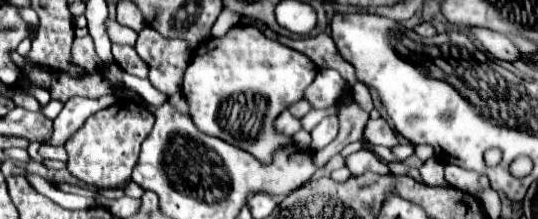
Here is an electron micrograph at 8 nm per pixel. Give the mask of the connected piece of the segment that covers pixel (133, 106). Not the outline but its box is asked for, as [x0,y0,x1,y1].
[64,100,154,188]

